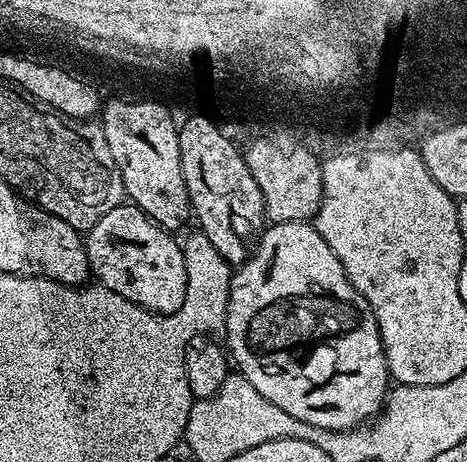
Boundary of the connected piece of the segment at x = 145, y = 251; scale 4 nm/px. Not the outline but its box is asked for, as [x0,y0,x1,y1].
[85,203,188,313]

